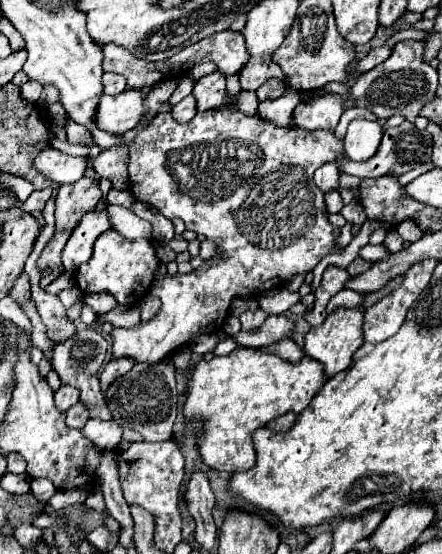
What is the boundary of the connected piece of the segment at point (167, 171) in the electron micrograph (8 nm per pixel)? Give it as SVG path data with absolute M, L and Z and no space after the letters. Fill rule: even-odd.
M223 106L223 108L215 108L215 110L209 110L209 112L197 112L195 118L187 124L177 124L173 120L173 116L169 112L165 114L157 114L149 124L147 128L143 128L129 144L129 180L131 180L131 190L135 194L137 200L143 200L151 206L155 206L165 218L167 216L177 216L185 222L187 230L197 230L201 232L203 236L207 236L209 240L213 240L217 246L219 246L219 252L215 258L211 260L205 260L205 264L197 270L197 272L191 272L191 274L177 274L177 276L165 276L165 278L159 278L153 282L151 286L151 294L155 296L163 296L163 306L161 310L157 312L155 318L151 318L149 322L141 322L133 328L113 328L111 336L113 336L113 346L111 346L111 354L113 358L131 358L133 362L149 362L149 364L157 364L161 360L165 360L167 356L171 356L177 348L181 348L183 344L189 344L197 334L201 334L203 330L211 330L211 332L219 332L223 328L223 322L225 322L225 312L229 310L231 306L231 300L235 296L257 296L261 294L263 290L269 290L269 288L279 288L279 286L285 286L285 282L289 282L295 274L301 274L301 272L311 272L317 262L327 254L327 252L337 252L333 242L340 233L340 229L331 226L329 218L327 218L327 210L325 202L323 202L323 194L317 192L317 186L313 184L313 172L325 164L325 162L335 162L341 154L343 154L343 140L337 140L335 138L335 132L305 132L303 128L297 128L297 126L277 126L277 124L271 124L271 122L265 122L261 116L245 116L243 112L237 112L229 106Z

